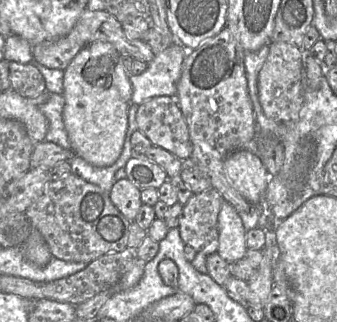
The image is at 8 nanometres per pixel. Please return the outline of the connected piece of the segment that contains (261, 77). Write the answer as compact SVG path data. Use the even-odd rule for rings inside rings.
M285 42L269 43L269 53L258 74L258 99L265 116L277 123L296 121L304 102L302 69L306 53Z

